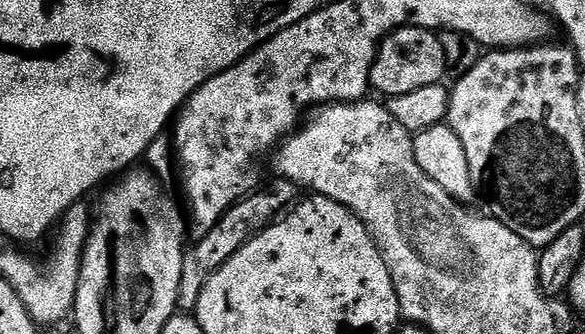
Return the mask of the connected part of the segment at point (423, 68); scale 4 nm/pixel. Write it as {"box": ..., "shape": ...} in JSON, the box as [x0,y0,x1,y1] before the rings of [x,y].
{"box":[371,26,448,98],"shape":[[[403,26],[383,38],[371,65],[371,90],[387,98],[405,96],[429,84],[443,82],[448,77],[445,52],[441,49],[439,34],[434,30]]]}

